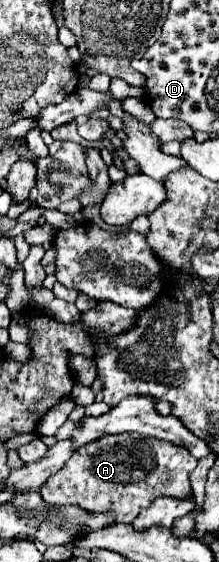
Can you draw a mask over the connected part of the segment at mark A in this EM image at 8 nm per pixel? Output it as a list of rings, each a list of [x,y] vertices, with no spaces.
[[[124,432],[102,436],[78,448],[64,468],[46,480],[40,494],[44,502],[54,508],[76,504],[88,512],[114,514],[116,524],[132,524],[138,512],[160,496],[188,500],[192,496],[190,472],[196,466],[198,460],[182,446]]]

